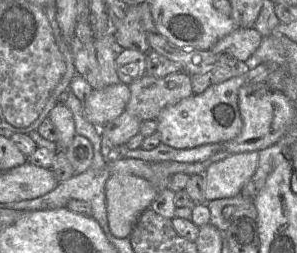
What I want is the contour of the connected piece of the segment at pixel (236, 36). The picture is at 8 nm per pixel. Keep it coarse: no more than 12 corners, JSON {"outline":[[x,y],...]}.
{"outline":[[237,28],[210,50],[245,62],[259,47],[255,28]]}

